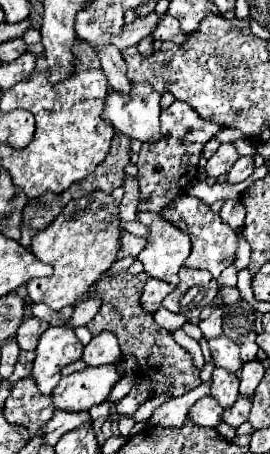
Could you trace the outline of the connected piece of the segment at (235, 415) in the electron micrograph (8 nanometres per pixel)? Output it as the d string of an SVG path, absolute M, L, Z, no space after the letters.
M238 396L238 400L234 402L234 406L224 412L224 422L230 424L230 426L234 426L234 428L240 426L242 422L248 420L250 408L252 408L252 400L248 396Z

